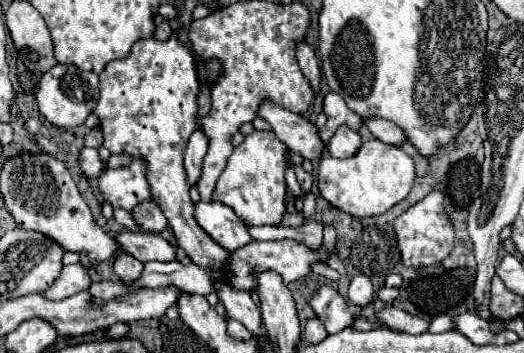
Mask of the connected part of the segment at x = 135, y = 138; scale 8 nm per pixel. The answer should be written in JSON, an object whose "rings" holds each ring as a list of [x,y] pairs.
{"rings":[[[170,35],[166,41],[156,37],[140,39],[134,43],[132,53],[126,59],[110,61],[100,73],[100,99],[94,115],[100,119],[104,147],[112,155],[128,153],[146,159],[148,183],[156,203],[166,215],[178,245],[186,251],[190,261],[210,269],[210,279],[226,307],[226,315],[248,327],[252,335],[262,335],[264,327],[258,305],[252,301],[248,291],[234,289],[224,271],[230,253],[212,241],[194,219],[194,205],[188,193],[190,185],[186,183],[184,173],[184,149],[190,135],[198,129],[198,91],[200,81],[194,53],[178,39],[178,35]]]}

